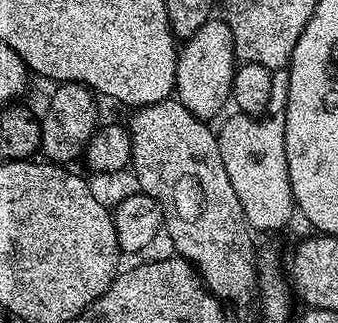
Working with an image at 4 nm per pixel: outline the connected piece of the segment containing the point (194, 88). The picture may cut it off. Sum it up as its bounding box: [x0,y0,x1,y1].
[175,17,237,120]

